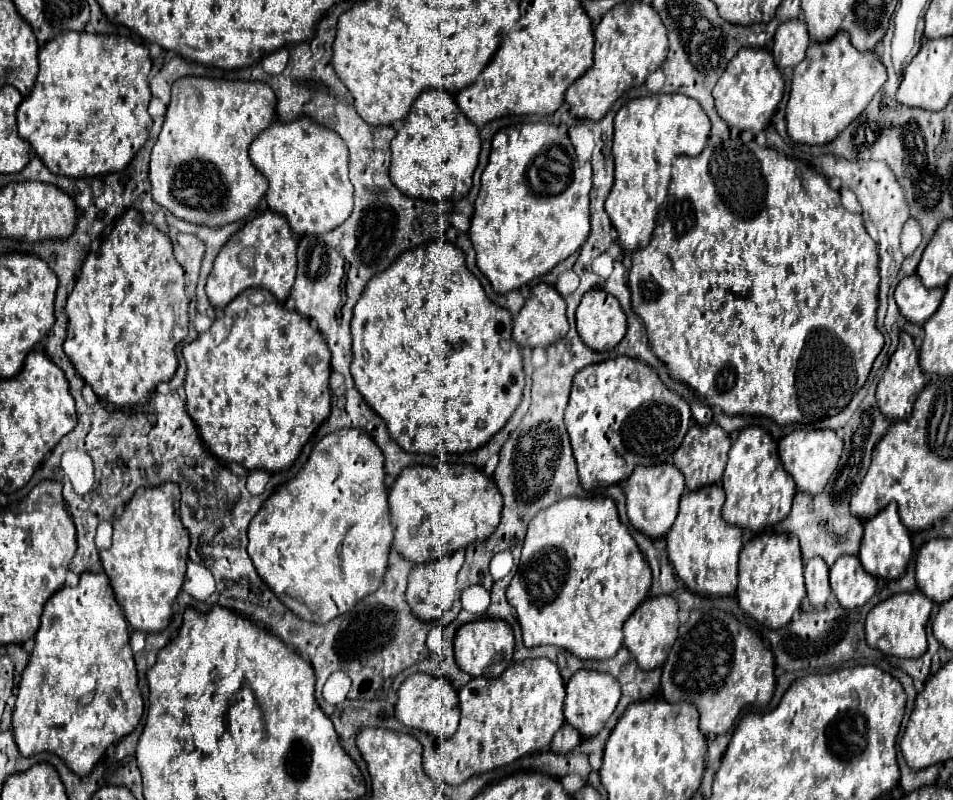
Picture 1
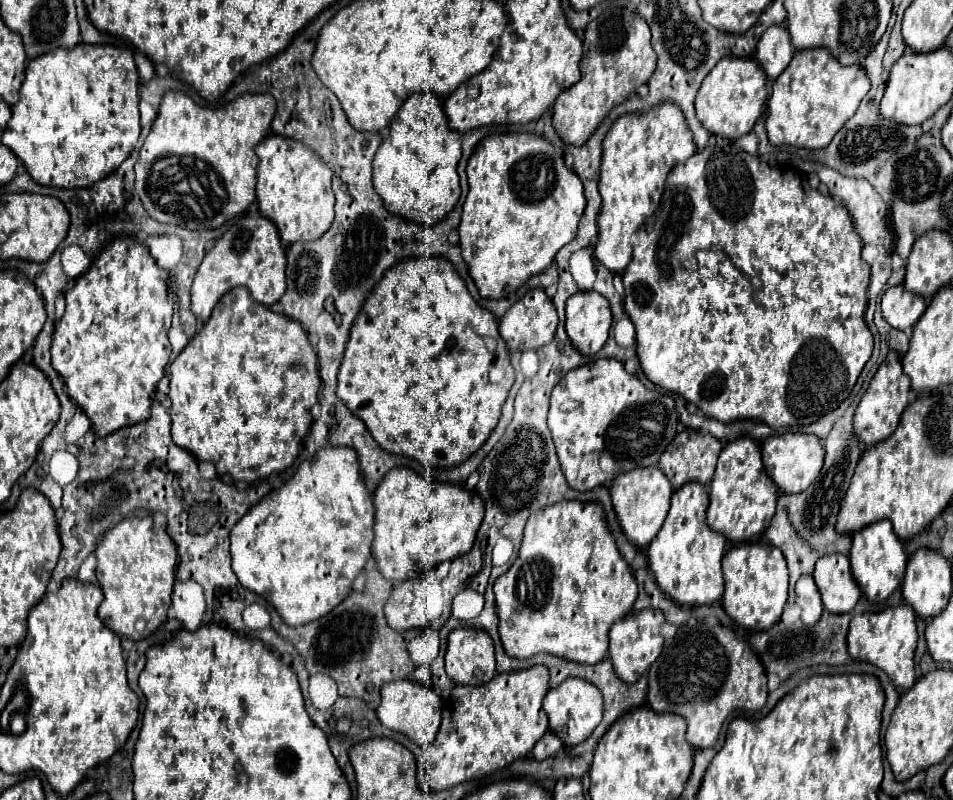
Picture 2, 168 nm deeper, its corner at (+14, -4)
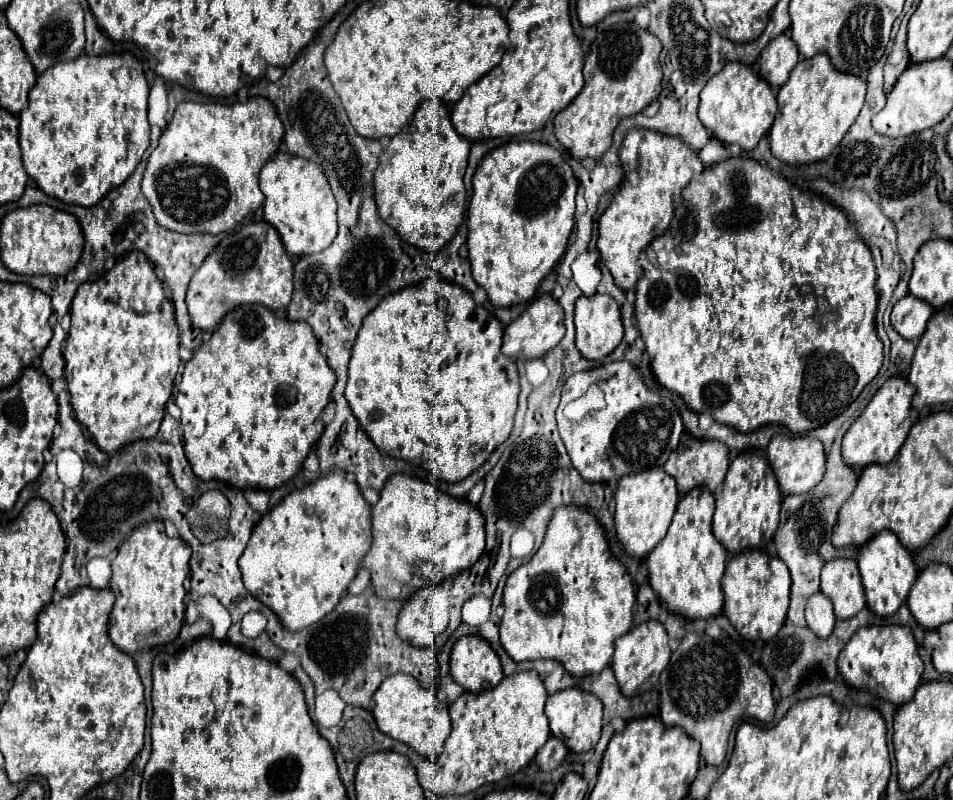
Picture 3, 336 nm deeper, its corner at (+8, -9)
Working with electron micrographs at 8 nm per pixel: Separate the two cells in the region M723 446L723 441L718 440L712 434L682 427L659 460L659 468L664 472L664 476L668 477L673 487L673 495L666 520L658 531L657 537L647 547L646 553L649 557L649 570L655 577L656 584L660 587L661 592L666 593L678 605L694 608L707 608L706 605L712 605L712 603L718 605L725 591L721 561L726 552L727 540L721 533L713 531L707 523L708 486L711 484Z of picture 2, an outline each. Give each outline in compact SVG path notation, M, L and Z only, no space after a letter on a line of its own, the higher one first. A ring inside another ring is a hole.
M682 427L664 453L661 454L659 468L664 472L664 476L668 477L673 490L680 489L680 487L692 481L708 487L714 476L715 467L723 446L723 441L718 440L712 434Z
M692 481L673 490L671 498L670 510L664 524L657 537L651 541L647 547L646 553L649 557L649 570L652 576L655 577L656 584L660 587L661 592L666 593L678 605L689 607L704 607L716 603L718 605L725 591L724 576L722 573L722 558L725 555L725 547L727 544L726 537L713 531L707 523L707 509L709 504L708 487Z

